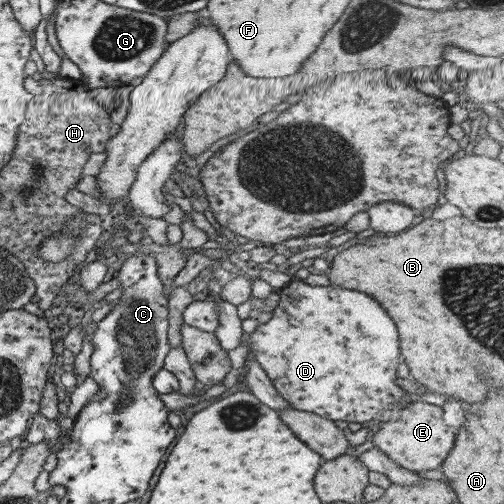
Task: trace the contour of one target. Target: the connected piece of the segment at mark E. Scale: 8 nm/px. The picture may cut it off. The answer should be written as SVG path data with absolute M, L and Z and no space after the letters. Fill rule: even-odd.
M414 398L409 404L411 406L397 412L399 413L397 420L391 418L389 422L379 423L381 429L378 432L373 432L372 444L375 449L379 449L394 463L408 471L415 473L439 469L455 442L456 432L444 424L443 411L439 406Z

